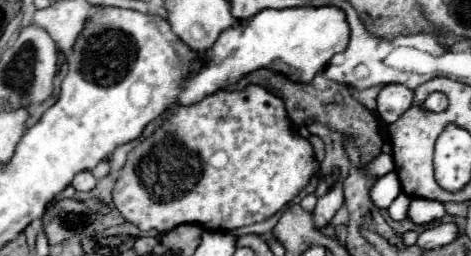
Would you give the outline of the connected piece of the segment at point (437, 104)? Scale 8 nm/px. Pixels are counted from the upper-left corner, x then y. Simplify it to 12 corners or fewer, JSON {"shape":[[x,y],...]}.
{"shape":[[443,92],[429,94],[423,102],[425,110],[443,112],[447,96]]}

